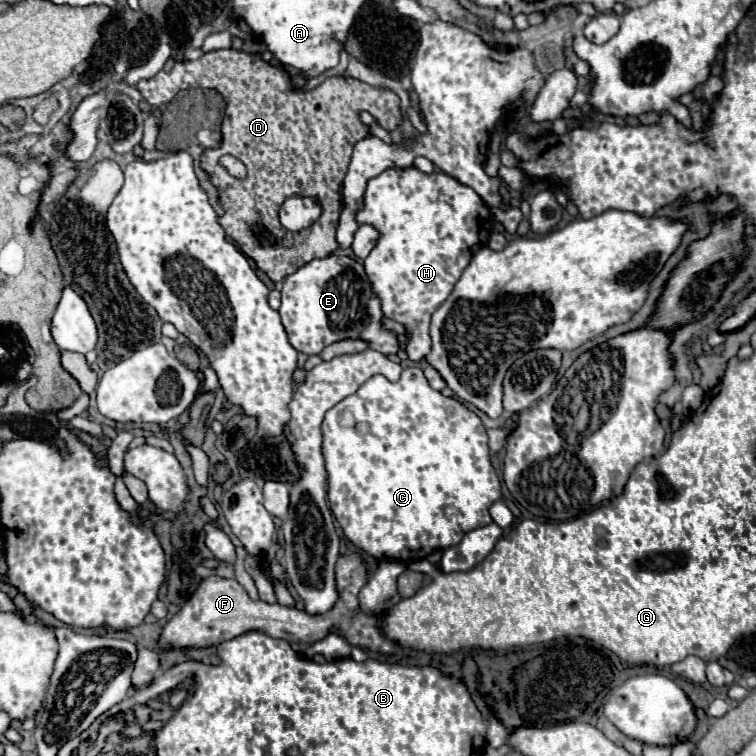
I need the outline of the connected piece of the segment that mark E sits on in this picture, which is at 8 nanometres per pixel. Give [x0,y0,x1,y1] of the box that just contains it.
[281,255,397,355]

